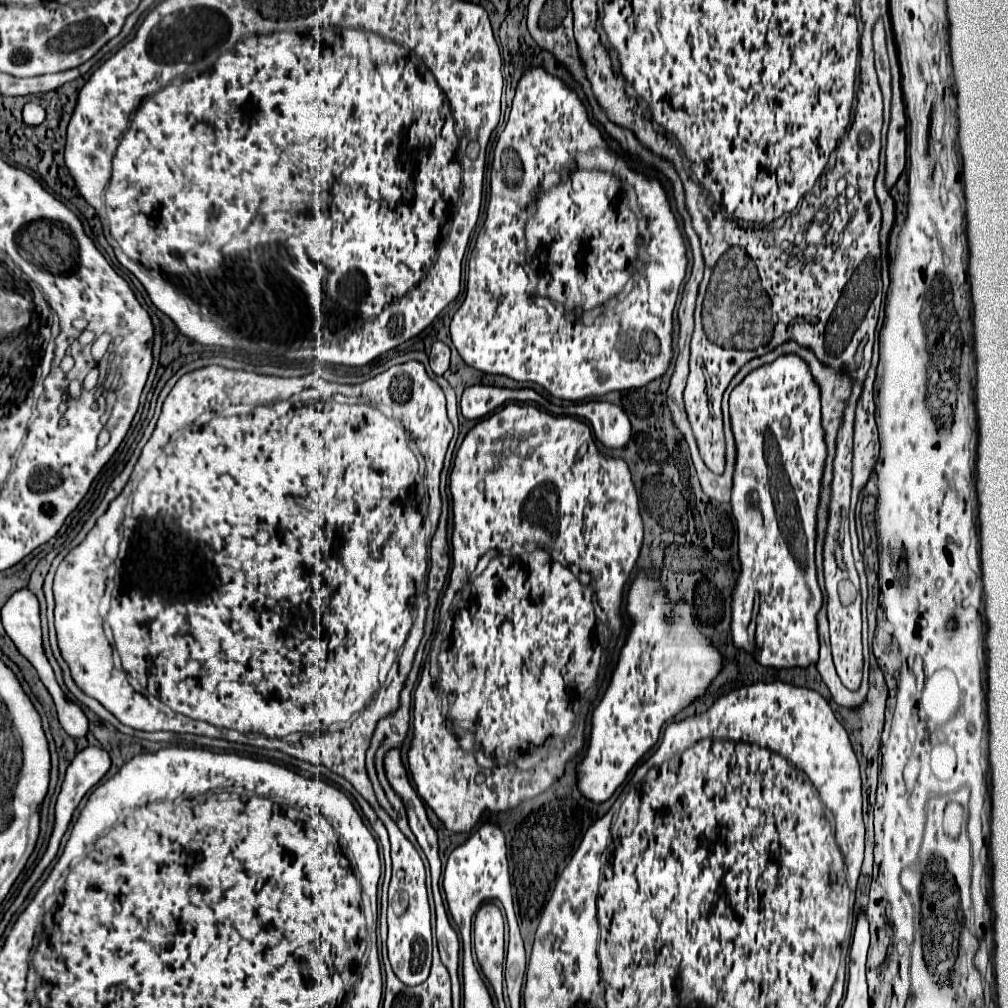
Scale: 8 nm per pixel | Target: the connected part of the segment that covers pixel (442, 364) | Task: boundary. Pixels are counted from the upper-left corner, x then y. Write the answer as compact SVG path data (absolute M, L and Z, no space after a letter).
M434 342L432 352L429 354L429 364L434 374L442 376L450 364L450 348L444 342Z

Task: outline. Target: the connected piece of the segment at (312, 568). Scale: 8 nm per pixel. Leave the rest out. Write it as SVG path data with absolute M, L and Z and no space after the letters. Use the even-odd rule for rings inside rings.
M416 360L392 366L384 374L378 374L372 380L368 380L364 384L356 384L356 386L326 384L316 374L310 374L304 378L278 378L278 376L252 374L252 372L244 372L244 370L226 370L222 366L206 366L206 368L188 372L174 384L172 392L164 400L162 414L158 418L156 428L144 446L121 494L109 505L106 514L98 518L96 526L88 532L84 542L80 546L72 548L68 552L68 556L60 562L56 578L54 578L54 600L56 600L54 618L56 618L58 646L60 646L64 660L70 666L72 678L88 696L96 698L122 724L136 728L136 730L146 730L146 732L172 730L172 732L184 734L184 732L192 732L192 724L188 724L188 720L198 720L198 722L206 722L206 726L202 726L202 730L200 730L200 724L194 724L194 734L198 734L198 736L200 736L200 732L210 732L210 730L214 732L214 728L216 730L236 730L240 734L256 737L244 738L246 744L274 748L274 750L286 752L288 756L294 756L298 760L312 762L316 766L324 764L328 770L344 776L362 794L362 798L374 808L374 812L384 822L384 826L390 834L392 882L390 882L390 890L388 890L390 892L390 906L387 909L388 937L386 944L392 970L398 976L398 980L406 986L422 984L428 978L432 964L432 928L426 888L426 872L416 848L400 832L400 828L390 820L390 816L378 806L372 784L370 784L366 768L364 768L364 754L368 750L368 742L372 738L376 722L396 708L398 694L404 687L412 668L415 653L424 634L428 608L427 597L425 593L419 594L415 596L414 605L410 603L411 610L414 608L414 619L413 612L410 614L408 600L416 592L416 582L414 582L416 576L426 576L426 566L428 566L428 562L426 562L428 544L426 544L426 532L424 532L424 500L422 500L422 496L429 496L427 516L431 523L436 526L442 506L439 492L440 470L442 470L442 462L444 462L444 454L446 454L450 438L452 438L452 424L446 416L444 392L426 374L424 366ZM306 388L310 388L310 390L324 388L324 392L322 392L322 396L318 396L320 392L310 394L310 392L306 392ZM117 556L120 560L118 560L118 576L114 580L118 586L112 594L112 608L108 614L108 622L112 626L116 648L120 652L124 669L123 667L117 669L114 666L112 648L110 648L110 642L104 634L102 618L96 610L96 604L100 604L100 598L104 596L104 590L106 590L106 582L108 582L106 570L117 559ZM127 672L130 672L130 676L138 678L144 692L136 692L130 686ZM354 712L356 712L356 720L348 728L338 728L338 730L330 732L332 724L346 722ZM288 734L298 734L300 742L296 744L296 742L283 740L284 736L288 736Z

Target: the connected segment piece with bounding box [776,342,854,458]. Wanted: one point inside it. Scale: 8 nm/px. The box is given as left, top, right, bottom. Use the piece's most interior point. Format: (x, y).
(836, 387)

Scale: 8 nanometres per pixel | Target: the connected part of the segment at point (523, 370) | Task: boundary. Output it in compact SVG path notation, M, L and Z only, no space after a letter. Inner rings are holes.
M534 68L534 70L530 70L530 72L526 72L522 78L520 78L520 82L518 82L518 88L516 88L516 96L514 96L514 102L512 102L512 110L510 110L510 118L508 118L508 124L506 124L506 128L504 128L504 132L500 134L500 138L498 138L498 146L496 146L496 156L494 156L494 176L498 178L496 180L496 184L490 184L490 202L488 202L488 210L486 210L486 222L484 222L484 226L482 226L482 230L480 230L480 234L478 234L478 240L476 240L476 246L474 246L474 250L472 250L472 254L470 254L470 276L468 276L468 284L466 284L466 298L464 298L464 302L462 302L462 306L458 308L458 312L454 314L454 318L452 318L452 324L450 324L450 338L452 338L452 342L454 346L456 346L456 350L458 350L458 354L462 356L462 360L468 364L468 366L472 366L472 368L476 368L476 370L480 370L480 372L486 372L486 374L504 374L504 376L508 376L508 378L512 378L512 380L518 380L518 382L536 382L536 384L540 384L542 388L546 388L552 396L556 396L556 398L562 398L562 400L584 400L584 398L590 398L590 396L604 396L604 394L608 394L608 392L612 392L612 390L628 390L628 388L640 388L640 386L646 386L650 380L654 380L654 378L658 378L658 376L662 376L664 372L666 372L666 368L668 368L668 362L670 362L670 358L672 358L672 310L674 310L674 304L676 304L676 298L678 298L678 290L680 290L680 284L682 284L682 280L684 280L684 274L686 274L686 246L684 246L684 240L682 240L682 236L680 236L680 230L678 230L678 222L676 222L676 218L674 218L674 214L672 214L672 210L670 210L670 204L668 204L668 198L666 198L666 192L664 192L664 188L660 186L660 182L656 180L656 178L646 178L642 172L634 172L630 166L628 166L627 159L621 157L619 161L616 163L614 167L614 174L622 180L622 182L628 182L630 186L634 186L634 190L636 190L636 196L638 196L638 210L642 212L642 216L646 218L646 222L648 222L648 230L650 230L650 242L648 242L648 246L646 246L646 254L650 256L650 262L648 262L648 266L644 268L644 272L642 272L642 278L640 278L640 282L636 282L634 284L634 290L630 292L624 298L624 300L618 300L618 304L616 304L616 308L608 308L608 306L604 306L604 310L596 316L596 320L590 324L590 326L586 326L584 322L582 322L582 318L580 316L576 316L576 312L582 312L582 310L592 310L594 306L598 306L598 304L604 304L608 298L612 298L614 294L618 294L622 288L624 288L624 284L626 284L626 280L628 280L628 264L630 264L630 260L634 260L634 252L636 252L636 246L638 246L638 228L636 228L636 216L628 210L628 206L626 206L626 202L622 200L622 194L620 194L620 180L614 176L614 174L610 174L610 172L600 172L600 170L594 170L594 172L586 172L586 170L574 170L574 166L576 166L576 156L544 156L546 152L548 154L574 154L572 152L572 144L576 144L574 140L588 140L586 142L586 146L588 144L596 144L596 138L600 136L600 132L598 132L598 128L594 126L594 124L590 124L590 120L588 120L588 114L586 114L586 108L582 106L582 102L578 100L578 96L572 92L572 90L568 90L566 86L564 86L564 82L560 82L558 78L554 78L554 76L550 76L550 74L546 74L542 68ZM562 140L572 140L572 144L570 144L570 148L562 148ZM506 148L512 148L516 154L518 154L518 158L520 158L520 162L522 162L522 180L516 184L516 182L512 182L512 184L508 184L508 180L502 176L502 156L500 156L500 152L504 152ZM570 170L574 170L572 174L570 174L570 178L564 178L556 188L552 188L550 192L540 192L540 196L538 196L538 202L536 202L536 190L538 190L538 186L540 186L540 182L542 182L542 178L544 178L544 174L546 172L558 172L558 174L568 174ZM526 226L526 236L520 236L520 228L524 228Z

